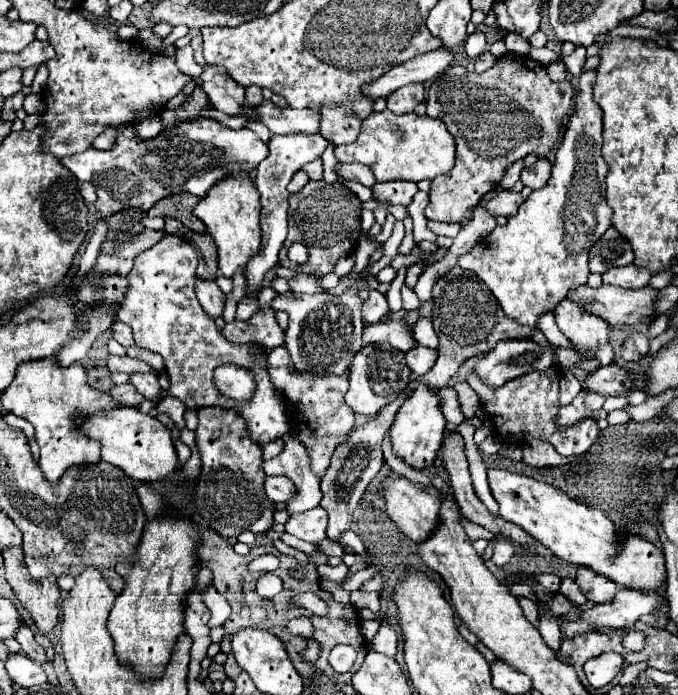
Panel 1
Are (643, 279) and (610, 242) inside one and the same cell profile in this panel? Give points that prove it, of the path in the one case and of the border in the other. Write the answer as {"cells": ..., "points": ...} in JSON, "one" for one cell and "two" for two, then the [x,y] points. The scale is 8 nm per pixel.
{"cells":"two","points":[[602,276],[606,273],[606,270],[617,267],[624,267],[630,265],[631,263],[634,263]]}

